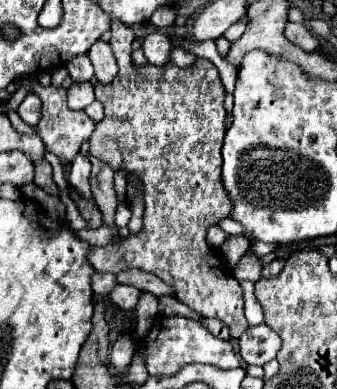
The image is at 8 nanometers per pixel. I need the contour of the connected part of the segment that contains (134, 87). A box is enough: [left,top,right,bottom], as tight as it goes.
[87,21,249,339]

